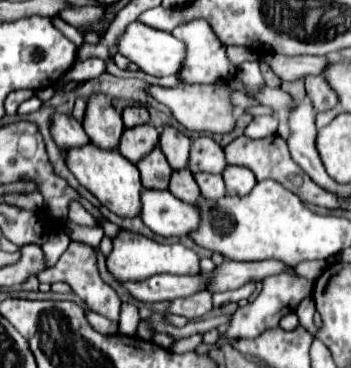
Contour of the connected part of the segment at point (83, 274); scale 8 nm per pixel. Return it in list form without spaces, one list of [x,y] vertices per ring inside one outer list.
[[[71,241],[69,249],[61,255],[61,259],[51,267],[51,269],[45,269],[43,273],[37,275],[41,283],[57,283],[57,281],[65,281],[73,293],[77,297],[81,297],[89,309],[93,309],[95,313],[111,319],[111,321],[119,321],[119,313],[121,313],[121,299],[117,297],[117,293],[105,285],[97,273],[97,263],[95,263],[95,249],[85,245],[85,243],[77,243],[77,241]]]

